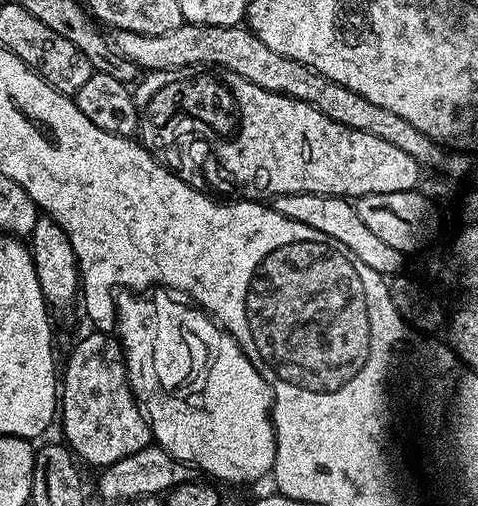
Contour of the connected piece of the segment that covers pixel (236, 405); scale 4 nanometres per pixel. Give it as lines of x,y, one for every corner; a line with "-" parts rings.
196,309
195,317
197,319
191,319
191,331
187,333
197,333
201,357
195,357
195,371
191,371
191,379
199,379
199,375
209,371
209,363
203,363
207,349
207,341
203,337
215,337
215,363
211,363
211,379
207,379
207,407
203,407
203,411
171,407
171,415
167,415
167,407
159,407
154,421
150,423
151,434
161,449
192,468
200,467
205,474
224,479
227,483
251,483
266,471
268,474
275,465
275,431
270,419
271,391
234,337
224,333
216,322
209,325
202,310

